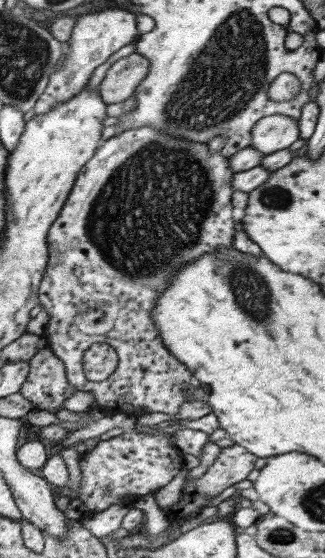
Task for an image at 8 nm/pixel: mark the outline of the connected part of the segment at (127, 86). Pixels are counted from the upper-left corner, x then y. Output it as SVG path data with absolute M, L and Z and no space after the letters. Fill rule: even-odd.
M138 53L127 55L112 64L99 87L108 105L114 105L135 95L153 67L150 59Z

